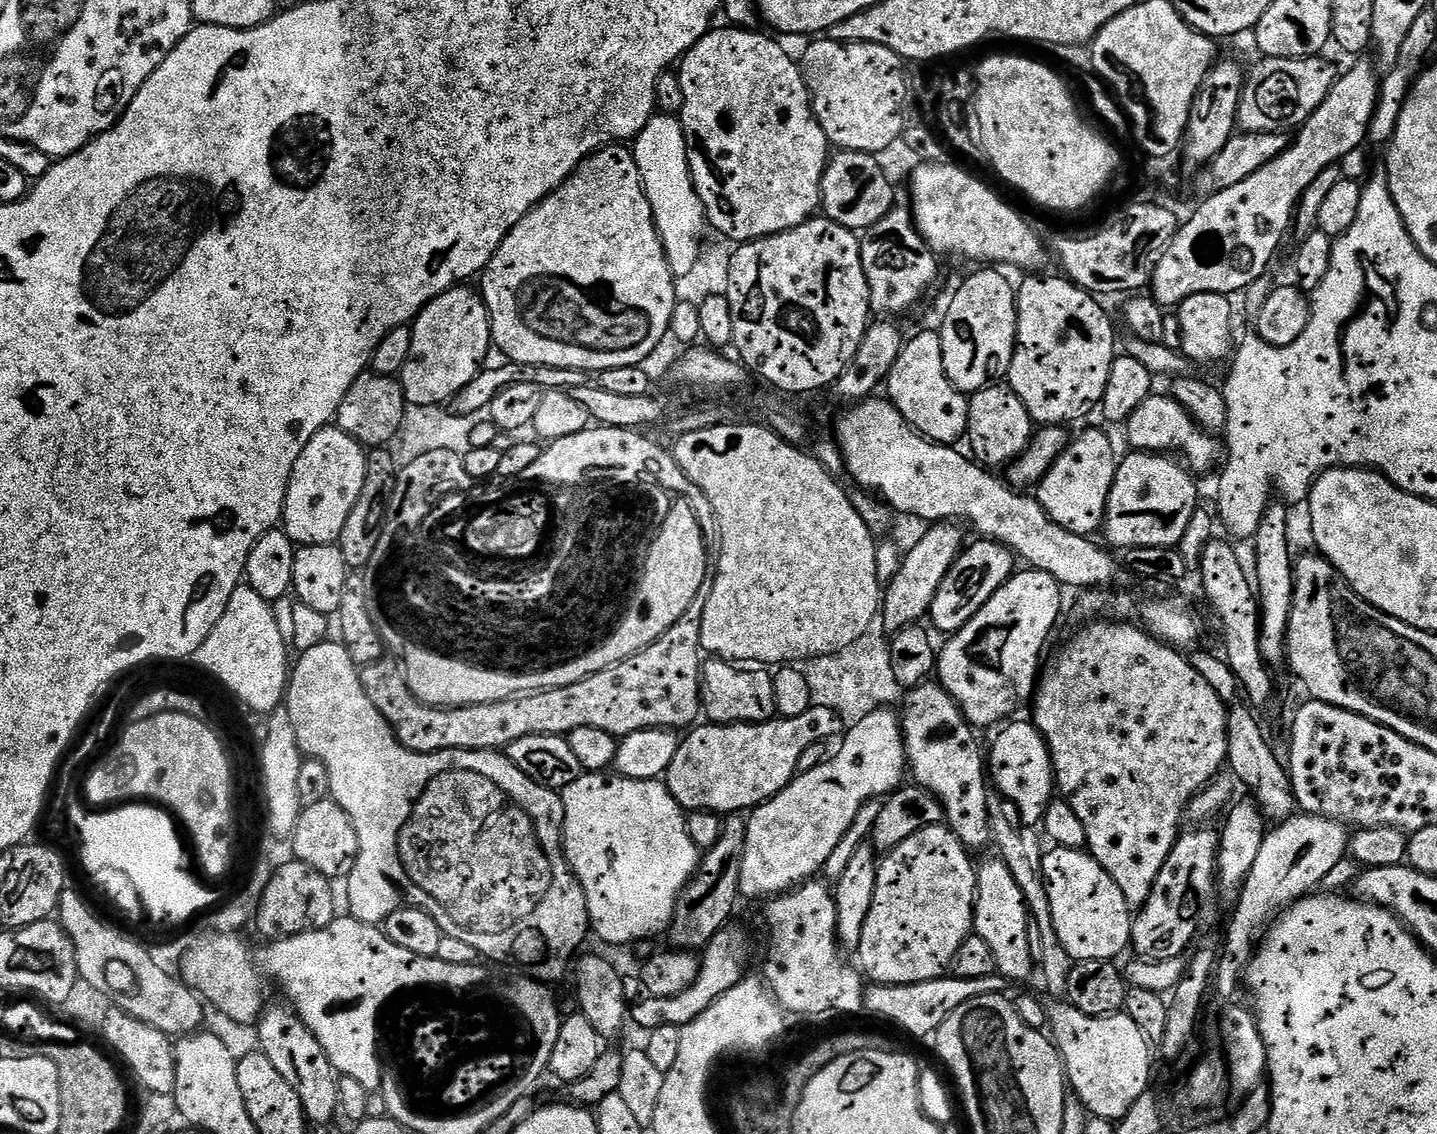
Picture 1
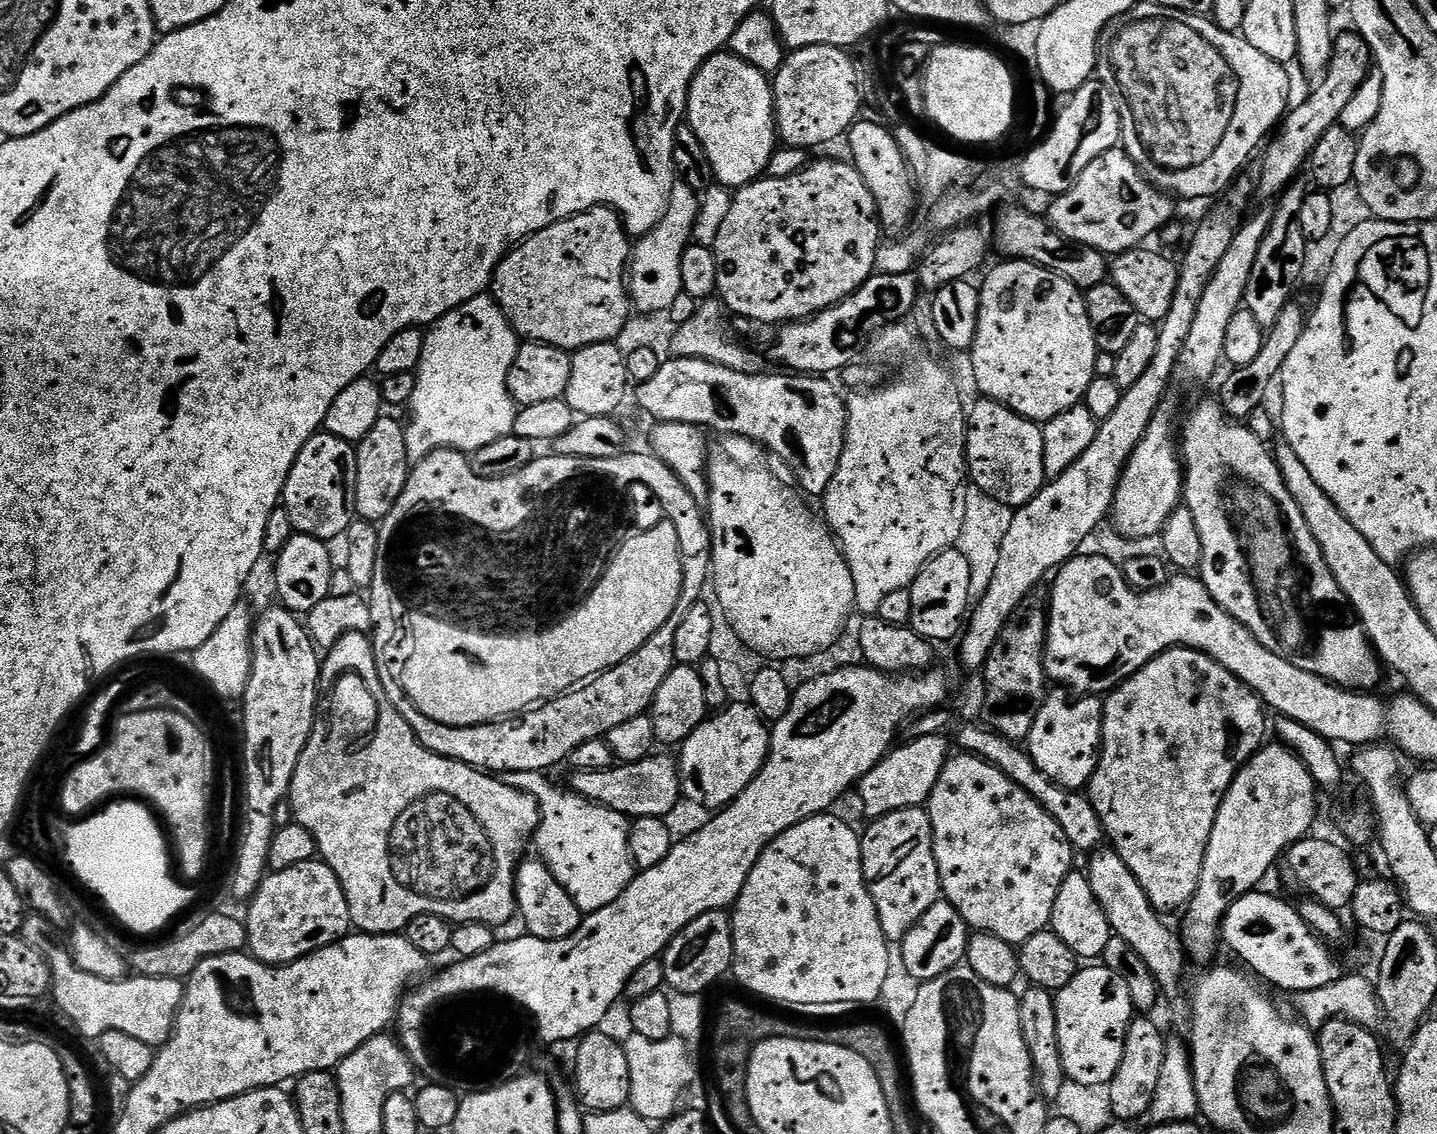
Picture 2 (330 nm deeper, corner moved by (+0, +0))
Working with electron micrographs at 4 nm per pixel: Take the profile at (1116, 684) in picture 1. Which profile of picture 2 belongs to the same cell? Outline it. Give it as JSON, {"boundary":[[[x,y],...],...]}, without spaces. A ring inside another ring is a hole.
{"boundary":[[[1171,648],[1169,652],[1155,656],[1149,664],[1142,666],[1142,670],[1138,670],[1131,678],[1107,693],[1104,700],[1100,761],[1094,770],[1092,781],[1088,783],[1086,795],[1102,822],[1104,833],[1110,841],[1111,847],[1115,848],[1122,858],[1122,862],[1126,862],[1126,866],[1130,866],[1130,874],[1134,874],[1134,878],[1138,878],[1138,886],[1142,886],[1142,890],[1146,890],[1146,898],[1150,898],[1150,902],[1156,907],[1157,912],[1167,914],[1167,912],[1178,911],[1177,913],[1179,913],[1181,910],[1187,909],[1188,903],[1194,898],[1202,878],[1206,848],[1210,842],[1210,834],[1214,830],[1214,822],[1220,804],[1224,801],[1229,786],[1234,782],[1236,773],[1247,764],[1250,757],[1260,751],[1265,743],[1264,712],[1266,713],[1266,708],[1260,697],[1248,689],[1237,676],[1230,674],[1230,670],[1226,670],[1205,652],[1196,652],[1192,648]]]}

